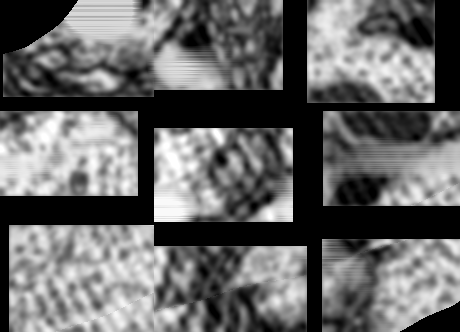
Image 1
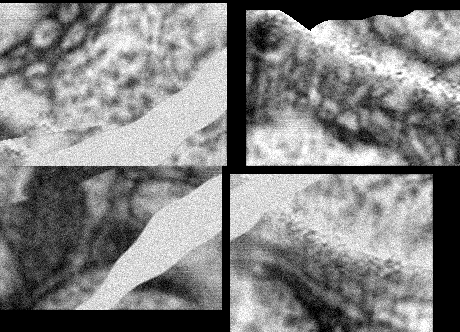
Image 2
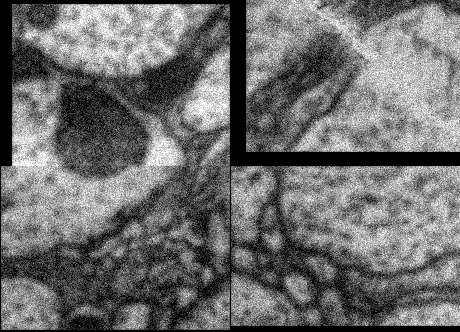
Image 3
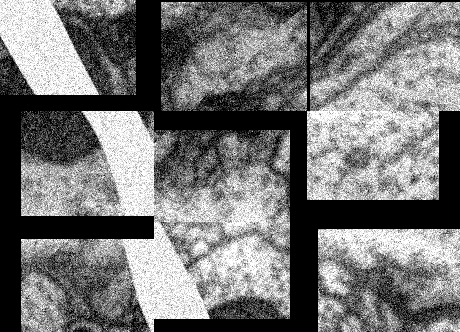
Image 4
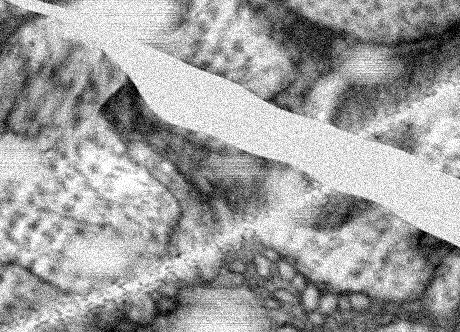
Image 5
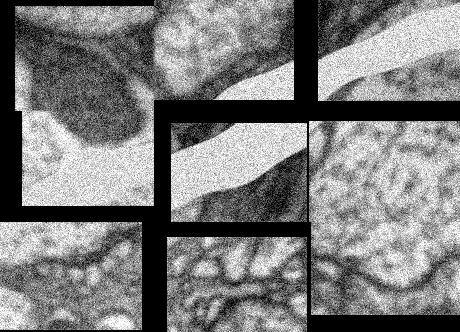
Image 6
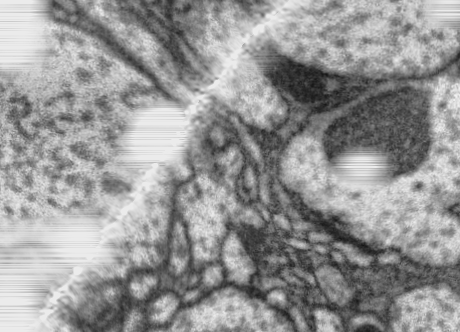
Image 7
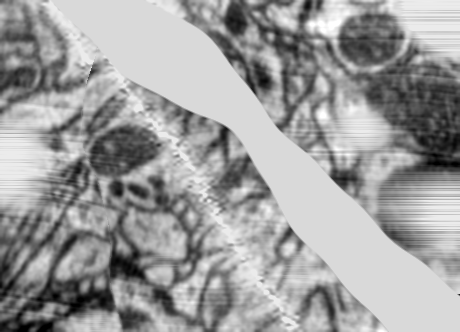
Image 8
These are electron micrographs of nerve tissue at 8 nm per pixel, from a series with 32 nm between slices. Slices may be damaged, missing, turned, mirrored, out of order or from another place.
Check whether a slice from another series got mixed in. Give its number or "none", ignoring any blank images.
8

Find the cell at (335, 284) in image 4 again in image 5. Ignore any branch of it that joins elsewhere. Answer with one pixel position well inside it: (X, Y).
(140, 308)

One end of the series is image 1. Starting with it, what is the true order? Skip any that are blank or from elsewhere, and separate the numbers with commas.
1, 4, 7, 3, 2, 6, 5

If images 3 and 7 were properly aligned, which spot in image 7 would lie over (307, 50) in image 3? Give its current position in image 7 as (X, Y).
(198, 60)

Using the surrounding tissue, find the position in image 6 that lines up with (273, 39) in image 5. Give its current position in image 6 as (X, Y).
(169, 17)

